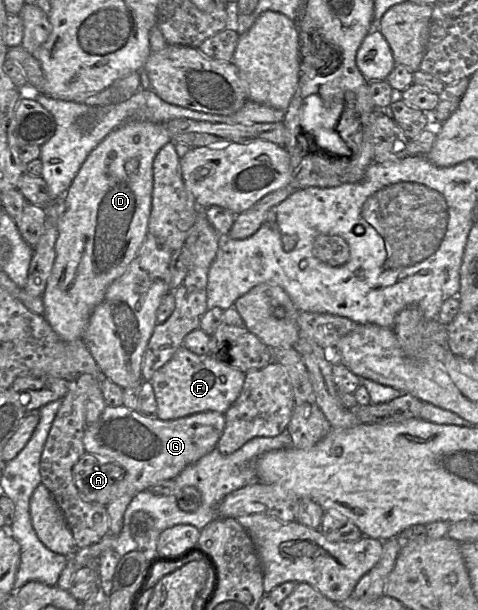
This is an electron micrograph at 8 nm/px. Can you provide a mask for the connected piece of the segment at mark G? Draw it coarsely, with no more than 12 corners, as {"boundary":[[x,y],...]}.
{"boundary":[[108,407],[87,453],[123,469],[106,505],[118,535],[132,498],[211,452],[224,413],[174,420]]}

